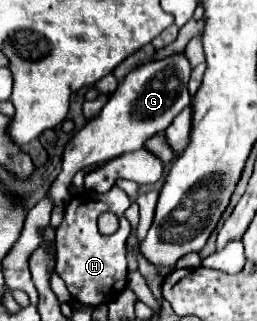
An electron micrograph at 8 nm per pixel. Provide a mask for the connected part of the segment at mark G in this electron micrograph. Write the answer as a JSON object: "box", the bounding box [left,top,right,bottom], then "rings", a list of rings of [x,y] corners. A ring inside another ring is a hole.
{"box":[47,54,191,206],"rings":[[[185,54],[167,56],[159,62],[143,64],[137,70],[129,72],[125,80],[117,86],[117,90],[111,94],[103,110],[91,120],[87,120],[85,126],[77,130],[65,146],[61,172],[47,192],[47,196],[51,196],[53,206],[67,204],[69,184],[79,170],[93,164],[101,164],[105,160],[113,160],[125,152],[135,152],[143,148],[151,136],[167,130],[171,126],[171,120],[191,102],[191,96],[187,92],[189,74],[191,68]]]}

